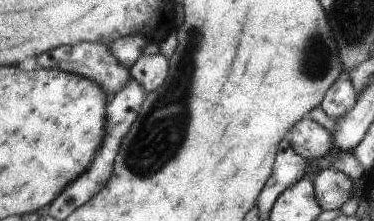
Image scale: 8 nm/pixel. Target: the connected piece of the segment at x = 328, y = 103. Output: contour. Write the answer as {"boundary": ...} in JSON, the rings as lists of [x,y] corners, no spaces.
{"boundary":[[[342,73],[335,80],[335,83],[327,89],[319,106],[328,117],[338,119],[338,117],[342,117],[344,113],[348,113],[352,109],[356,97],[356,91],[354,91],[349,77]]]}

